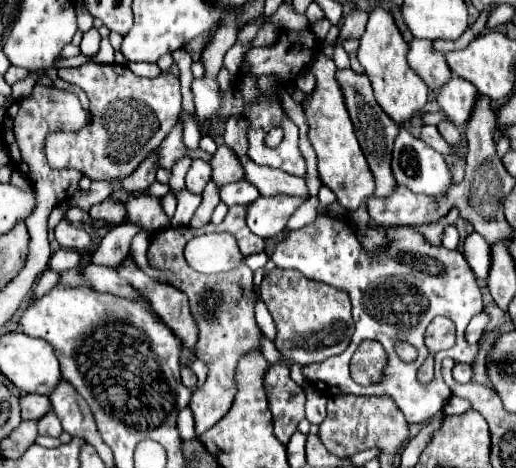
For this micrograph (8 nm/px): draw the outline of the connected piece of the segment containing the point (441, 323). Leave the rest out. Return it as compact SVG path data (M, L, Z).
M436 317L436 321L432 321L432 325L428 327L428 337L426 337L426 345L430 353L438 353L442 349L454 347L454 341L456 341L454 323L450 319Z

